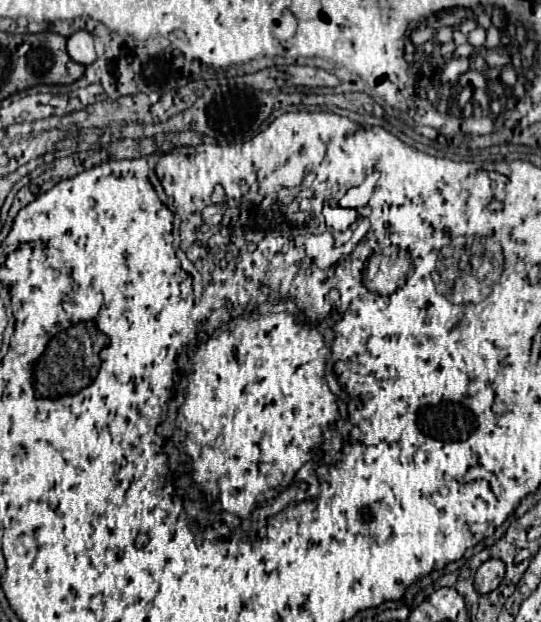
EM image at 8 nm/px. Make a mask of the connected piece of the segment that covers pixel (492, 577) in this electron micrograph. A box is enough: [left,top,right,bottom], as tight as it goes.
[475,558,505,594]

